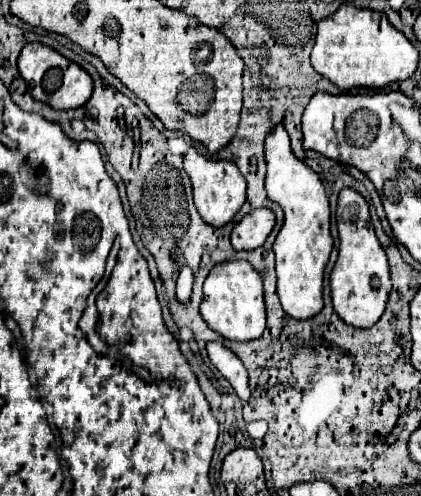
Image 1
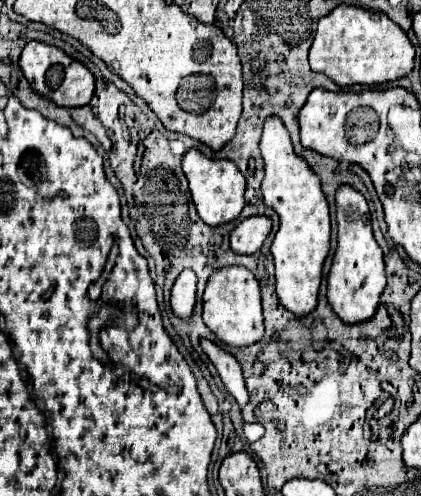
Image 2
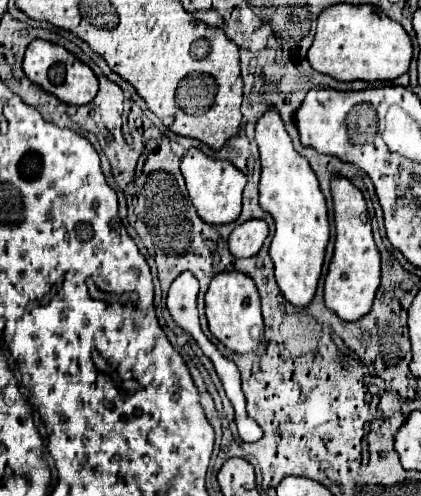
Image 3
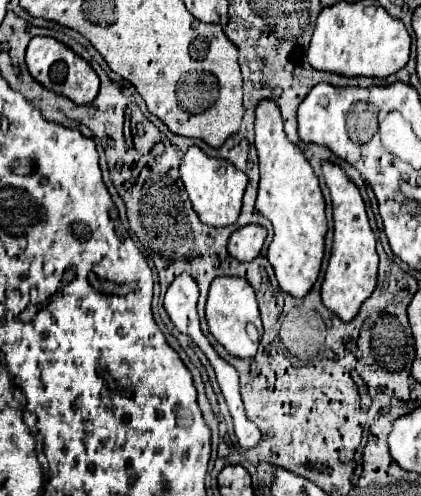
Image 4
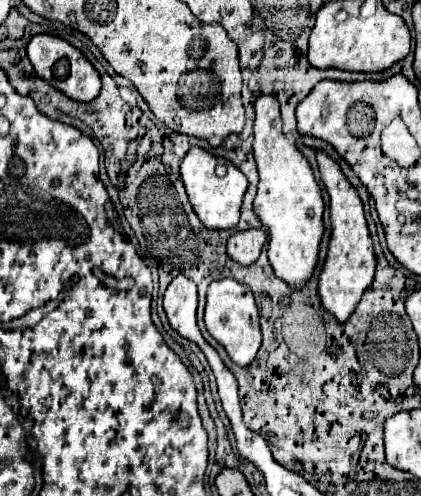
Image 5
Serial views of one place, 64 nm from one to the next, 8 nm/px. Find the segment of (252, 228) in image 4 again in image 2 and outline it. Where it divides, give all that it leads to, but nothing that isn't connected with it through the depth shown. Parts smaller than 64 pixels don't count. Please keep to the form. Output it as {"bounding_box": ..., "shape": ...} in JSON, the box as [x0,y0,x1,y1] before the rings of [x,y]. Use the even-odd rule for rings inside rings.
{"bounding_box":[230,216,272,254],"shape":[[[250,216],[230,232],[230,248],[236,254],[254,254],[260,250],[270,230],[272,230],[270,218]]]}

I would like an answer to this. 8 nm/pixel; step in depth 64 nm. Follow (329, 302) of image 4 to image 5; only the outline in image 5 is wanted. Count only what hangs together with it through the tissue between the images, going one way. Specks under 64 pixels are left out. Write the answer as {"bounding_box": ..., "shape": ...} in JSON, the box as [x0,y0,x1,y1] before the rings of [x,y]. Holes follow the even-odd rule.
{"bounding_box":[316,150,376,322],"shape":[[[316,150],[316,160],[318,160],[322,184],[326,186],[330,194],[330,224],[332,224],[328,254],[326,254],[324,268],[318,278],[318,296],[320,296],[322,306],[338,322],[346,322],[350,314],[354,312],[356,304],[360,302],[364,290],[372,284],[376,256],[374,256],[374,246],[372,246],[370,232],[366,226],[364,208],[362,208],[356,188],[346,180],[340,166],[324,150]]]}

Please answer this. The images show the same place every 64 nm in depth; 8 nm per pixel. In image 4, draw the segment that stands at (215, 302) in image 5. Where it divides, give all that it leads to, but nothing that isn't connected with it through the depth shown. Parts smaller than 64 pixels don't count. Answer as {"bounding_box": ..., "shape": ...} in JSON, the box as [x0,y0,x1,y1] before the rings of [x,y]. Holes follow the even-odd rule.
{"bounding_box":[206,276,262,358],"shape":[[[218,276],[210,284],[208,302],[206,302],[206,320],[210,334],[236,358],[254,358],[260,338],[262,338],[262,320],[258,312],[258,302],[252,286],[236,276]]]}

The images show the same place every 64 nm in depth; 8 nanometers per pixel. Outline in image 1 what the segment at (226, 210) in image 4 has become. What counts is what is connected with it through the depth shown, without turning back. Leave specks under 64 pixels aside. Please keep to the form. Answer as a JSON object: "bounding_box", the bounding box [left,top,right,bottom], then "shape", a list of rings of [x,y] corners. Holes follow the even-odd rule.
{"bounding_box":[184,148,246,228],"shape":[[[190,148],[184,156],[184,170],[190,176],[190,182],[194,188],[194,204],[202,220],[218,228],[228,224],[246,200],[246,180],[236,168],[236,164],[228,160],[208,160],[196,148]]]}

